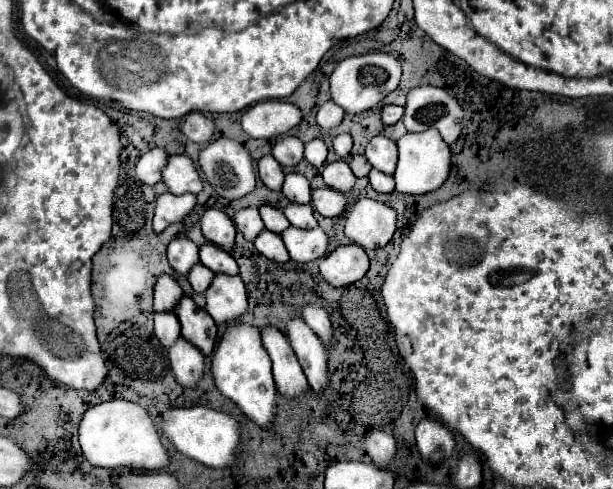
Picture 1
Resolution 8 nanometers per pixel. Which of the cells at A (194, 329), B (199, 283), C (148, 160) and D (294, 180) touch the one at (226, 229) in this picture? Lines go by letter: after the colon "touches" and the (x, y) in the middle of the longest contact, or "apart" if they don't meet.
A: apart
B: apart
C: apart
D: apart

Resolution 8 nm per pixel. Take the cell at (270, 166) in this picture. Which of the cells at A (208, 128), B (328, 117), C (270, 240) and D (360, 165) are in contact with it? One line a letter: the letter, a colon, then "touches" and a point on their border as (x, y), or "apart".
A: apart
B: apart
C: apart
D: apart

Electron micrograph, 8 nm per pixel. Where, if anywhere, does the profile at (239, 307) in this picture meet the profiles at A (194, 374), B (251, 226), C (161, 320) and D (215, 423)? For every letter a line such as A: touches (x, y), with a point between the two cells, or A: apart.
A: apart
B: apart
C: apart
D: apart

